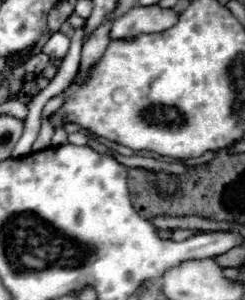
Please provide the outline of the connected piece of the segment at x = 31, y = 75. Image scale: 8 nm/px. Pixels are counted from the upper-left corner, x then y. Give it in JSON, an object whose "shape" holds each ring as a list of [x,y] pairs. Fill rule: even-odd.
{"shape":[[[37,53],[37,55],[29,57],[27,61],[23,61],[23,67],[25,67],[23,81],[33,81],[47,65],[49,65],[49,57],[43,55],[43,53]]]}

